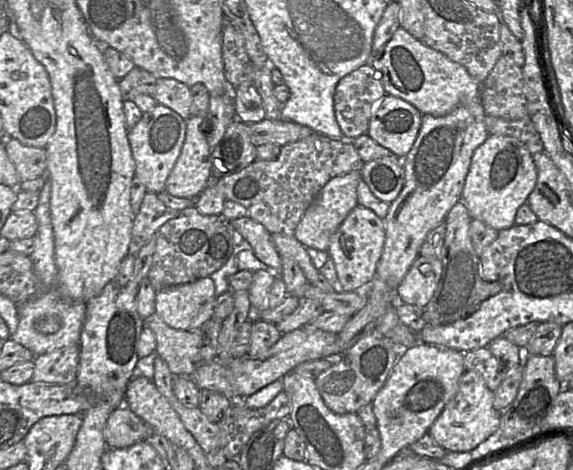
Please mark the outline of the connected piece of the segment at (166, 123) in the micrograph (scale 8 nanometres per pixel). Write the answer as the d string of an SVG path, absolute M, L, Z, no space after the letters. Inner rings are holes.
M157 103L150 111L144 112L139 122L128 130L128 139L135 162L135 175L145 184L148 192L160 193L165 190L166 180L180 155L186 133L186 120L172 109Z

